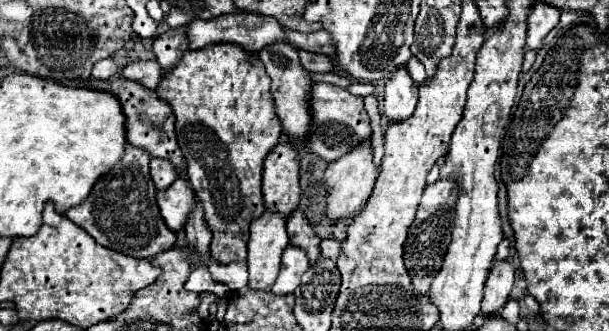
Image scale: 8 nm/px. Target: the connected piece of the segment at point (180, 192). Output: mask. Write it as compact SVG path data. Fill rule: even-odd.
M177 178L169 188L157 192L157 204L161 216L173 232L185 226L185 218L189 216L189 210L193 210L193 200L195 192L191 190L185 178Z

